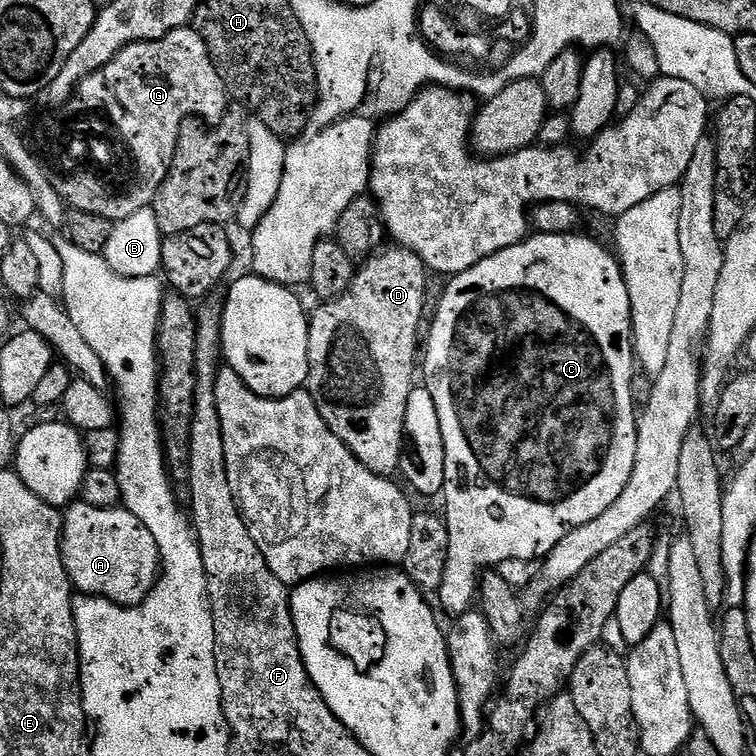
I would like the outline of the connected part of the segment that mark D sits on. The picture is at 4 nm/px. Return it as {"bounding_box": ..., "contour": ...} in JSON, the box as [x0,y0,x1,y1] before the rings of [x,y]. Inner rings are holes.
{"bounding_box":[306,247,429,477],"contour":[[[385,247],[363,261],[359,265],[356,277],[350,282],[348,289],[336,300],[323,301],[319,305],[320,309],[316,313],[313,311],[308,321],[308,383],[306,391],[314,398],[322,418],[326,418],[326,426],[330,426],[330,430],[334,430],[334,434],[338,434],[338,438],[342,438],[342,442],[352,451],[354,458],[358,458],[358,462],[362,462],[362,466],[366,466],[366,470],[370,470],[379,476],[395,477],[397,475],[395,472],[400,468],[400,455],[406,452],[406,433],[404,431],[406,426],[406,402],[410,402],[410,394],[414,387],[412,379],[415,376],[417,379],[418,376],[416,343],[419,340],[421,343],[422,340],[420,319],[422,318],[422,302],[426,294],[428,278],[429,273],[418,258],[418,254],[414,254],[409,248]]]}

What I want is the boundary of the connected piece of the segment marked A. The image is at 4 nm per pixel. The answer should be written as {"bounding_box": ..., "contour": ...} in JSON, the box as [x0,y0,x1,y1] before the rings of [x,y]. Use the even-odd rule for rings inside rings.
{"bounding_box":[60,502,162,608],"contour":[[[73,502],[63,517],[60,549],[66,574],[77,593],[101,596],[123,608],[133,608],[152,593],[162,571],[158,542],[154,542],[154,534],[146,530],[146,526],[142,526],[127,508],[99,508]]]}

